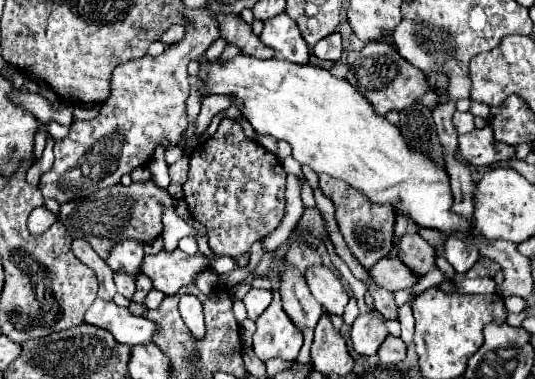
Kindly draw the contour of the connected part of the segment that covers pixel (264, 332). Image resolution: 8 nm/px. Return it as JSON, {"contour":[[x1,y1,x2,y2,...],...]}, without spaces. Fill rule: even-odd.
{"contour":[[273,292,273,302,257,318,257,332,253,334,253,352,259,360,283,358,295,360,303,346,303,334,293,326,281,308,279,292]]}

